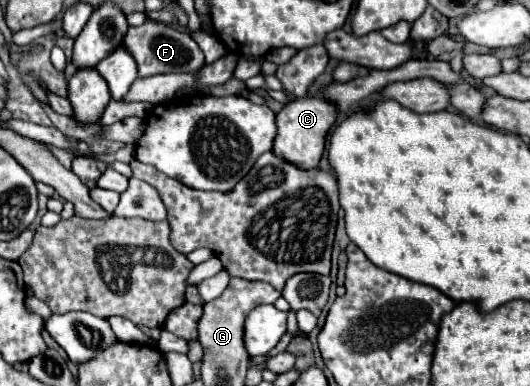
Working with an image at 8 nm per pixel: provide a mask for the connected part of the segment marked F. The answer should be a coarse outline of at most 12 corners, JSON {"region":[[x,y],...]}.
{"region":[[150,23],[122,45],[138,77],[188,73],[204,65],[190,35]]}

